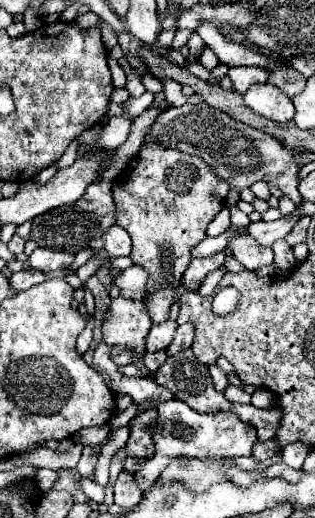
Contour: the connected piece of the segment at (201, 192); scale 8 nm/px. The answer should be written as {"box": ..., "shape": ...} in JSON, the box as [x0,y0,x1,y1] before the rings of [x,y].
{"box":[113,140,229,324],"shape":[[[151,140],[145,142],[143,150],[131,158],[125,170],[113,180],[113,198],[117,204],[115,220],[133,240],[133,262],[149,272],[149,292],[143,302],[155,324],[167,320],[173,292],[191,262],[189,252],[207,236],[207,224],[223,208],[229,190],[229,182],[217,178],[203,158],[179,150],[163,150]]]}

